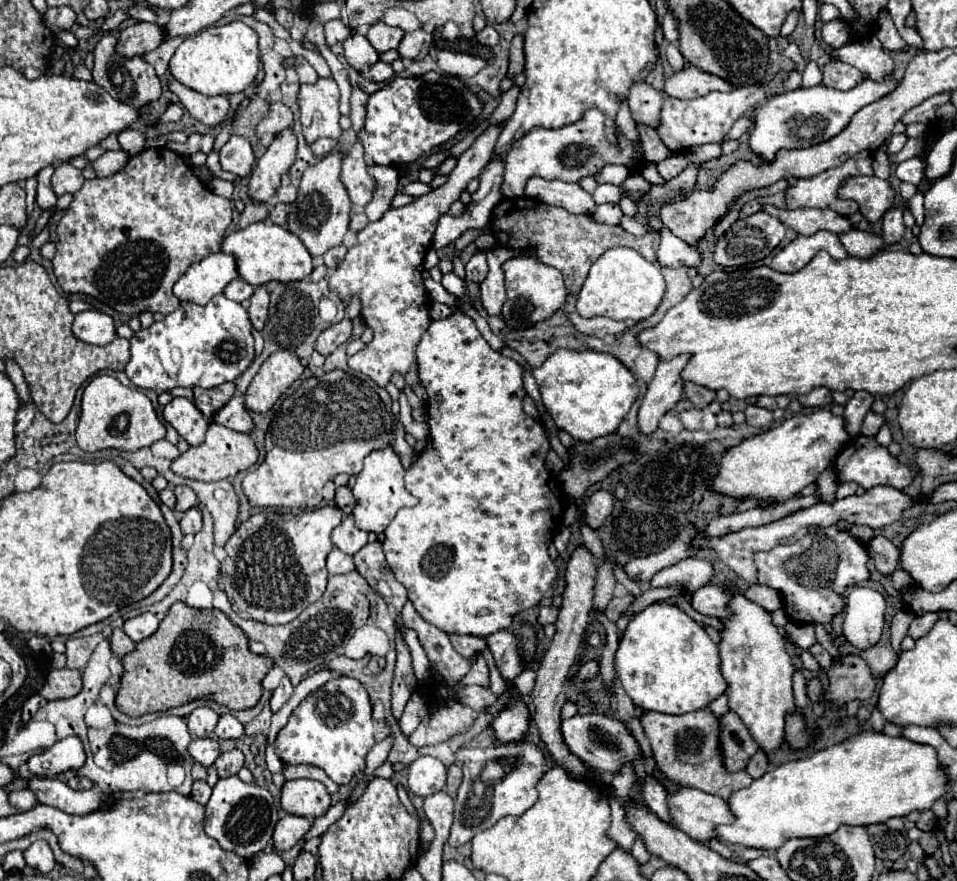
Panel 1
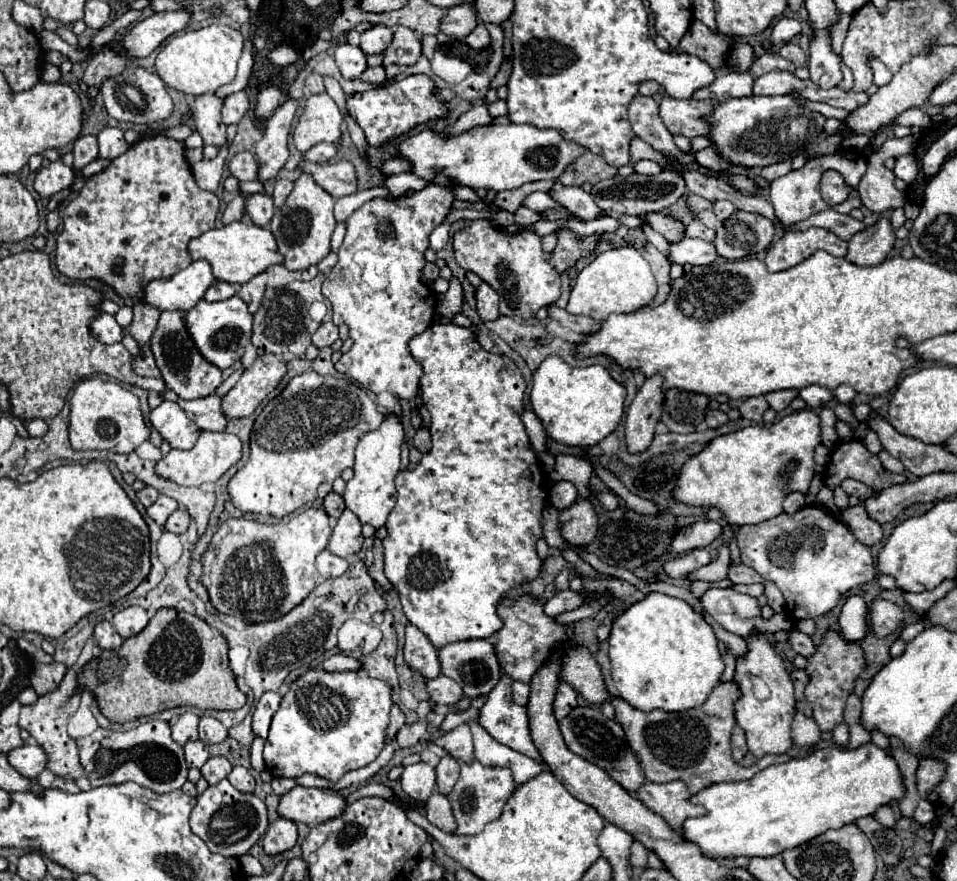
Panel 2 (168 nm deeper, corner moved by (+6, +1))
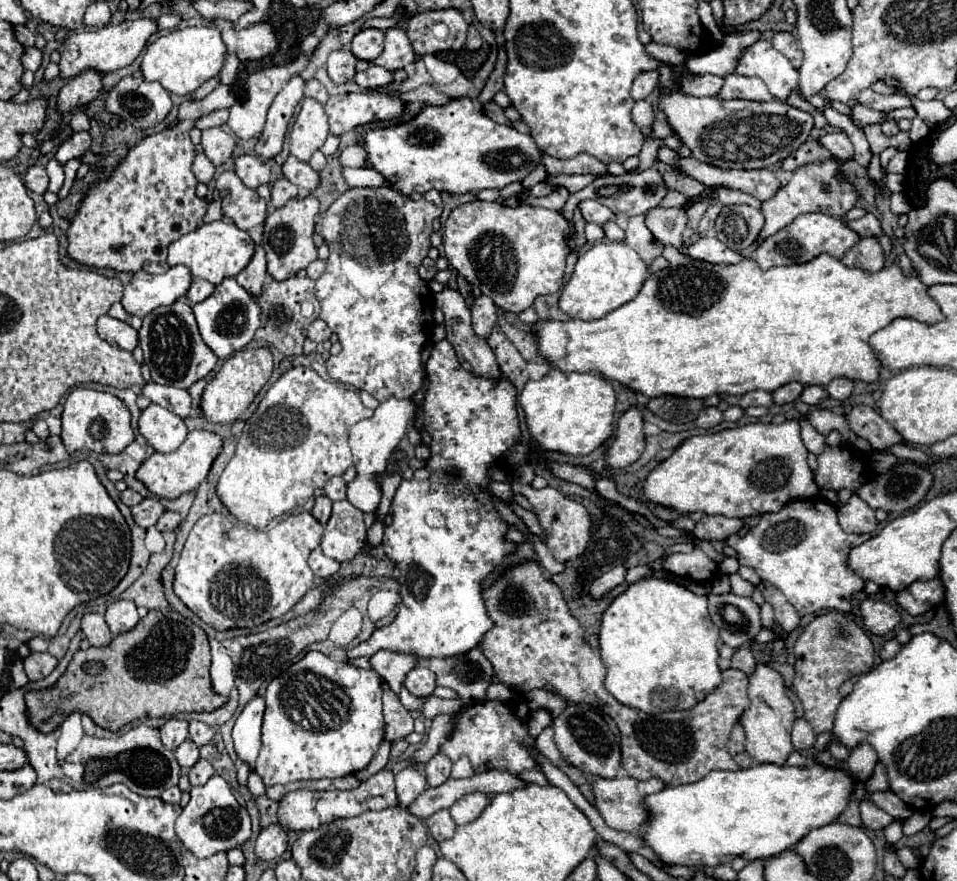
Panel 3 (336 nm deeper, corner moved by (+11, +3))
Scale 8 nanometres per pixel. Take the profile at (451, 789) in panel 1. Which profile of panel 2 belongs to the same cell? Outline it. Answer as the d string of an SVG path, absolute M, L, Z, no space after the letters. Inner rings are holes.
M453 756L441 758L441 762L435 768L435 772L437 772L437 790L447 796L453 790L457 778L459 778L459 764L457 764L457 760Z

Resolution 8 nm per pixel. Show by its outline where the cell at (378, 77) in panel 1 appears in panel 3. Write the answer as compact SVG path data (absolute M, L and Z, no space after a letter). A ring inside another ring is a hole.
M370 64L368 70L364 72L358 72L354 76L354 82L364 88L364 90L378 90L378 88L384 88L388 86L390 82L394 82L394 76L390 70L382 68L382 66L376 66L376 64Z

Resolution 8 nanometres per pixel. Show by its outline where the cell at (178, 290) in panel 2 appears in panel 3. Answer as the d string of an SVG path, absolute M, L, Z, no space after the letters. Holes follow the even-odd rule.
M174 266L158 276L140 270L124 286L124 296L120 302L128 314L144 318L154 308L174 304L178 298L182 298L190 282L192 274L186 266Z

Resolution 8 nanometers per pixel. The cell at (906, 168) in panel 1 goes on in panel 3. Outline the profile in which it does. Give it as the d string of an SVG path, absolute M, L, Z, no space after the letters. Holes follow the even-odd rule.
M898 152L886 166L886 172L898 172L898 174L904 174L906 172L906 166L908 166L908 152Z

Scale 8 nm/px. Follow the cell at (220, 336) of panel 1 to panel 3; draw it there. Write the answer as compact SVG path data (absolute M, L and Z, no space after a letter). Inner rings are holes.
M224 278L214 288L214 292L204 302L194 304L192 310L196 314L196 322L204 342L222 360L228 358L232 352L242 350L246 344L250 344L254 338L254 332L260 326L260 306L256 298L250 292L246 292L242 286L238 286L234 278Z

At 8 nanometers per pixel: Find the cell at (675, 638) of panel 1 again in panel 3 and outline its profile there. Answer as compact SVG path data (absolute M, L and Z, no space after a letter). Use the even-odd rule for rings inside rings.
M644 578L644 580L638 580L634 584L628 586L626 592L622 592L620 596L616 596L612 600L612 604L608 606L608 610L602 614L602 624L600 624L600 656L602 656L602 662L606 666L606 690L624 706L632 706L632 708L638 708L646 714L658 714L658 712L664 712L664 710L690 710L694 704L698 704L702 698L706 698L714 688L718 688L722 684L722 676L720 676L720 668L718 668L718 648L716 648L716 642L718 642L718 628L712 624L710 620L710 614L708 614L708 596L700 596L700 594L694 594L690 592L688 588L684 588L682 584L678 582L672 582L672 580L664 580L664 578Z

